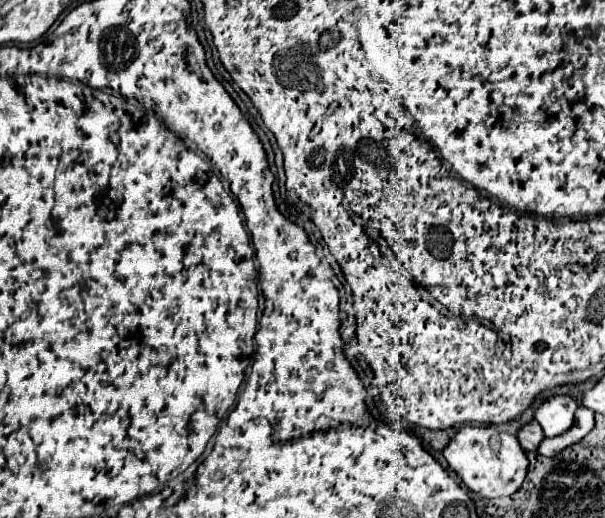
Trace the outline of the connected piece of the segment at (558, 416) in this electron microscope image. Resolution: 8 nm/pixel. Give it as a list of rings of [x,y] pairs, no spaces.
[[[556,394],[544,400],[536,408],[534,418],[542,426],[544,436],[558,436],[558,434],[564,434],[568,428],[572,428],[572,422],[574,422],[572,418],[576,408],[578,404],[570,396]]]

